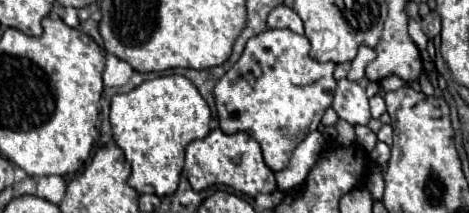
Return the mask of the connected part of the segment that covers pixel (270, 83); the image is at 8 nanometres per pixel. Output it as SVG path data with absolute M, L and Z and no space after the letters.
M266 30L250 42L246 42L246 48L238 62L218 80L214 88L216 96L216 110L218 110L218 122L220 130L224 134L234 132L250 132L250 136L260 144L264 152L264 162L270 170L278 172L288 166L290 154L294 146L310 132L314 132L324 116L324 110L330 106L334 98L334 86L336 80L332 76L336 64L334 62L318 62L310 58L310 42L306 36L300 36L292 30Z

